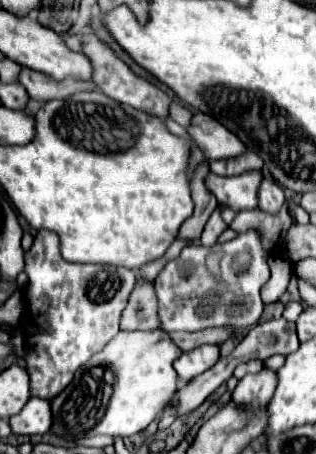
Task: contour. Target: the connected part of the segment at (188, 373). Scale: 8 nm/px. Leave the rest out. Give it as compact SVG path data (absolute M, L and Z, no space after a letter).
M199 346L191 352L183 352L181 358L175 360L175 370L183 382L203 374L219 360L219 346Z

